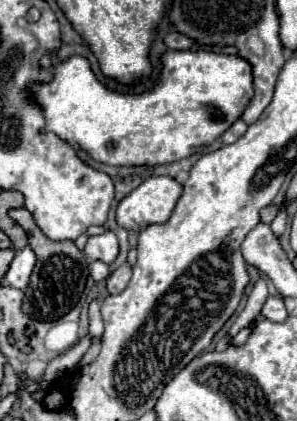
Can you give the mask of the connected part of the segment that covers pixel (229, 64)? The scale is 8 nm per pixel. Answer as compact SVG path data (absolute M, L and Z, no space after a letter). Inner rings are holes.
M168 50L162 56L162 74L158 84L144 94L116 94L100 84L82 56L58 62L54 78L48 84L32 86L34 100L44 108L46 130L56 132L62 140L86 150L94 160L110 166L158 166L188 158L200 146L220 138L248 108L252 88L252 66L238 54L220 54L212 50Z

